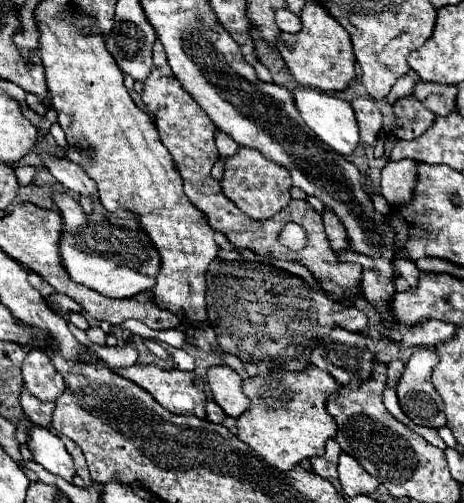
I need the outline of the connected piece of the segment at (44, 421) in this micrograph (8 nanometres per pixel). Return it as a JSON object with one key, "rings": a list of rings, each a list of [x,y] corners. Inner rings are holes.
{"rings":[[[22,387],[20,389],[20,405],[22,405],[22,411],[26,413],[26,417],[32,423],[50,429],[50,417],[52,417],[52,411],[54,411],[54,403],[40,401],[26,387]]]}

